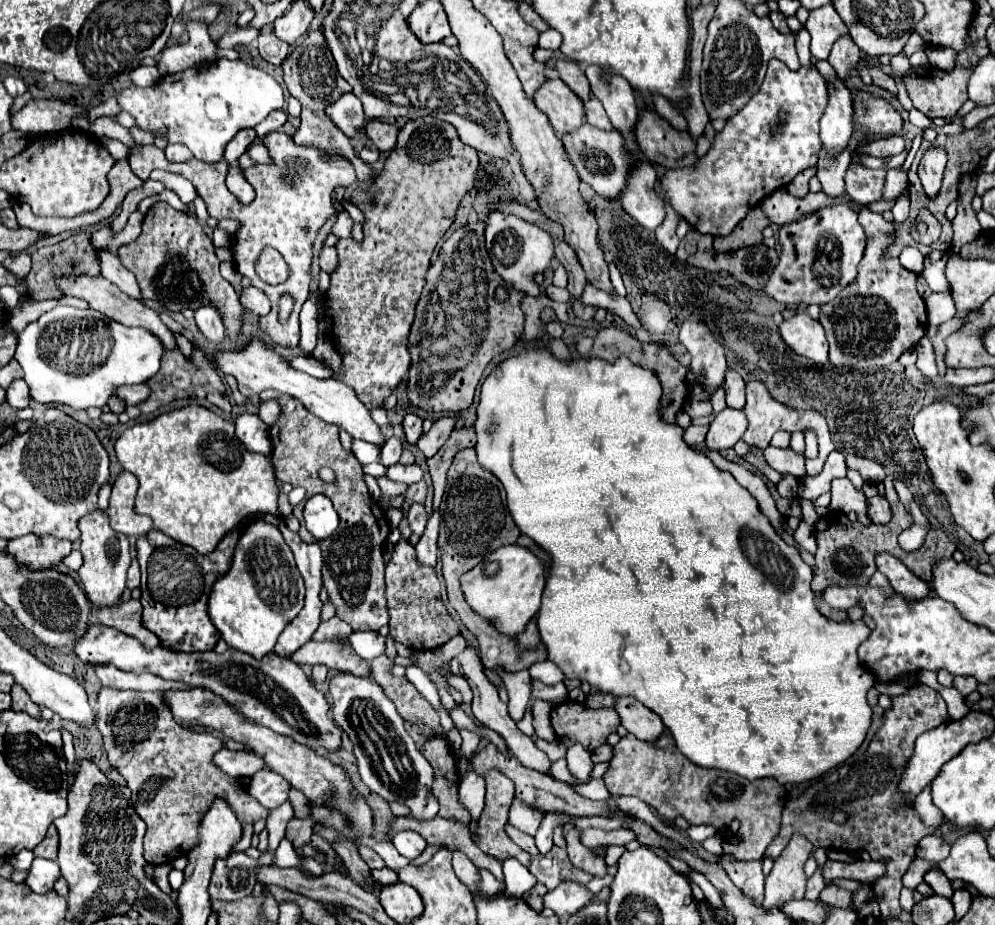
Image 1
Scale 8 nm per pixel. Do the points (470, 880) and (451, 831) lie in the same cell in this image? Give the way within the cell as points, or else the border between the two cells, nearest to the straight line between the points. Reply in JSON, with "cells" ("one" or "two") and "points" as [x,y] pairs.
{"cells":"two","points":[[453,852],[455,850],[463,851],[472,860],[472,863],[474,863],[474,865],[479,870]]}

